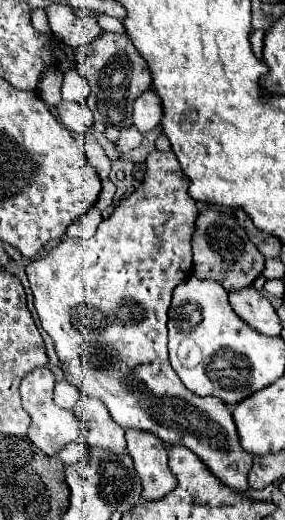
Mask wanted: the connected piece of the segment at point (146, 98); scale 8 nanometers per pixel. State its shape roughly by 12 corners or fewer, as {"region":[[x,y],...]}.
{"region":[[153,88],[133,104],[133,124],[149,132],[161,122],[161,100]]}

